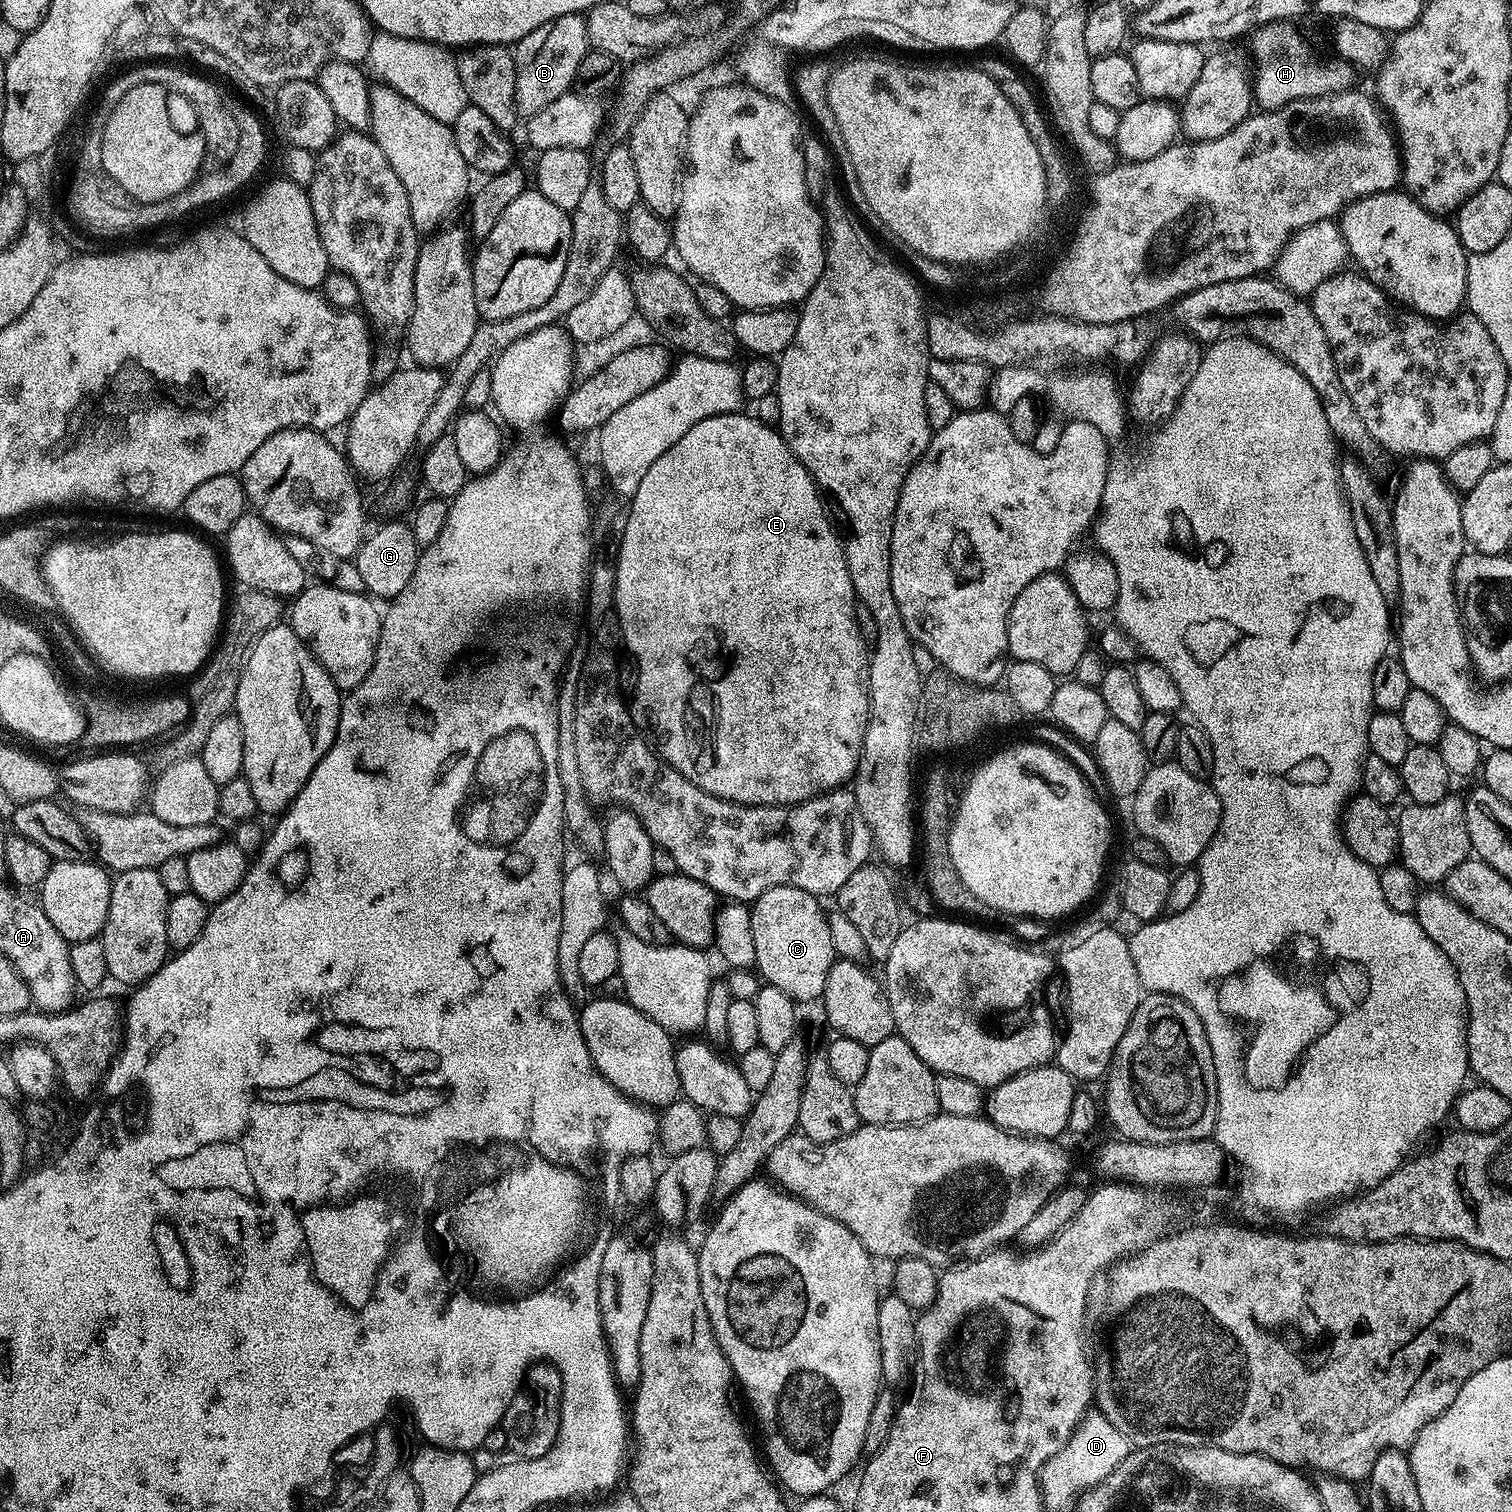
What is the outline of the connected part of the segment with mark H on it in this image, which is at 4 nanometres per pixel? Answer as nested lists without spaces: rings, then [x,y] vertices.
[[[1292,22],[1263,24],[1251,33],[1252,60],[1256,63],[1254,76],[1255,103],[1264,110],[1285,108],[1296,100],[1314,100],[1318,96],[1330,96],[1346,90],[1346,82],[1354,82],[1354,70],[1344,70],[1343,62],[1327,64],[1312,53],[1302,33]]]

